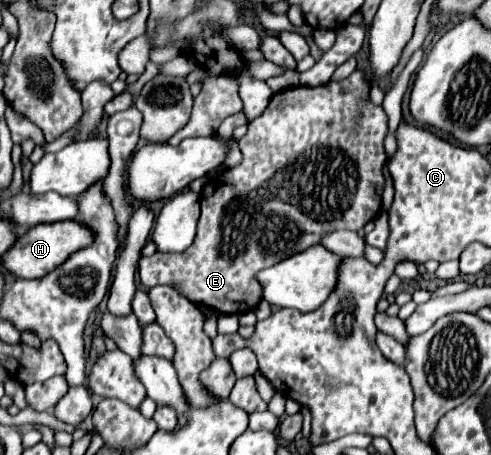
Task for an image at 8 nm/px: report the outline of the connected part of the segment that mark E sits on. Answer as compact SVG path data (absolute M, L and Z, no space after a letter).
M354 70L348 78L344 80L330 80L328 84L324 86L294 86L294 88L286 88L278 94L272 96L268 108L264 110L262 116L258 116L256 120L252 120L248 124L248 132L244 138L238 140L238 146L242 148L242 154L244 154L244 162L238 166L238 168L230 168L230 170L224 170L220 176L216 176L214 180L214 186L212 186L212 180L204 186L204 192L200 196L200 204L202 204L202 214L200 214L200 222L198 222L198 234L196 234L196 240L194 244L188 248L188 252L180 254L180 256L160 256L160 252L156 252L154 256L150 258L140 258L138 262L138 268L140 268L140 282L146 286L146 288L154 288L158 284L178 284L182 294L188 296L192 302L196 304L204 304L208 308L214 308L218 312L224 312L224 314L242 314L244 310L254 310L256 304L264 298L262 294L262 286L260 282L256 280L256 274L264 268L270 268L294 254L300 254L304 252L306 248L312 248L312 246L318 246L322 242L322 238L330 232L336 232L336 230L362 230L370 220L376 218L376 214L380 212L380 206L382 206L382 190L384 190L384 184L386 184L386 178L382 174L382 166L386 162L386 150L384 150L384 138L388 134L388 116L384 112L382 106L376 106L372 104L370 100L370 80L366 78L366 72L364 70Z

